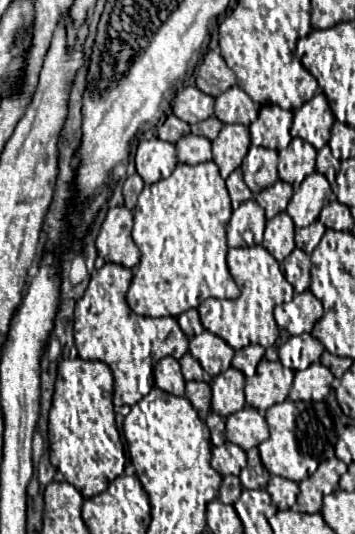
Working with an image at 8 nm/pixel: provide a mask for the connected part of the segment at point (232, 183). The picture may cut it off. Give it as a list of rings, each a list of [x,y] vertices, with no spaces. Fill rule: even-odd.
[[[237,168],[235,172],[231,172],[231,176],[225,181],[226,187],[231,196],[231,204],[233,208],[237,208],[241,202],[247,202],[253,198],[253,192],[247,188],[247,184],[243,182],[243,174],[241,170]]]

